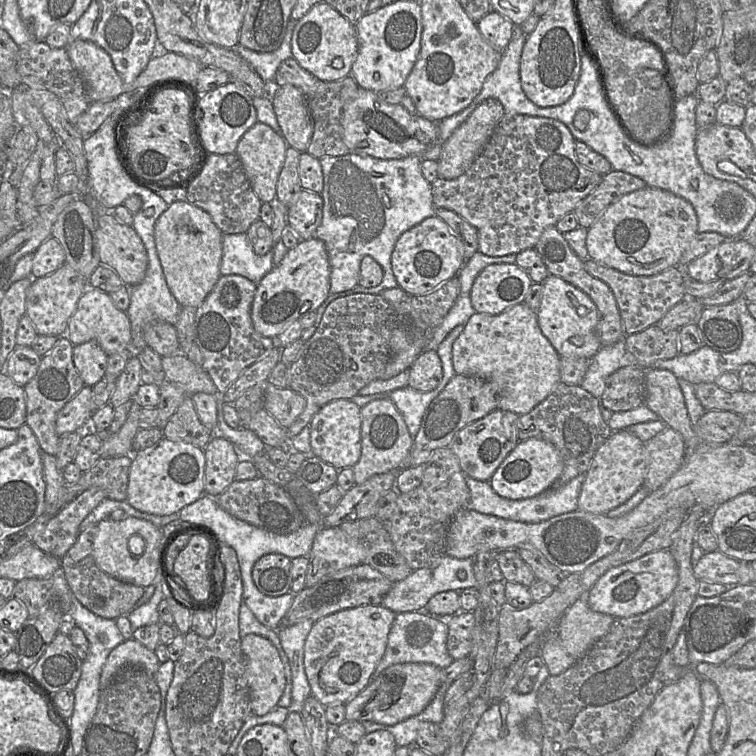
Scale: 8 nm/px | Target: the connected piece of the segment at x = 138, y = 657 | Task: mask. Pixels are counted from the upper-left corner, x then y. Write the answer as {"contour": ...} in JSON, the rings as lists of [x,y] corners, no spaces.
{"contour":[[[131,638],[116,646],[108,655],[100,675],[100,690],[107,687],[113,676],[125,666],[136,666],[154,676],[160,662],[154,651]]]}

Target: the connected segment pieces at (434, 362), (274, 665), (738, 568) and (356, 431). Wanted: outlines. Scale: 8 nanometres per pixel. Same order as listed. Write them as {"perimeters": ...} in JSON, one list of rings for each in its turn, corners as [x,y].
{"perimeters":[[[[424,350],[409,367],[408,386],[429,392],[437,388],[442,376],[442,362],[436,350]]],[[[244,636],[241,648],[245,657],[245,677],[251,711],[253,715],[263,716],[278,706],[284,692],[284,666],[277,648],[264,636]]],[[[721,551],[705,553],[693,566],[699,581],[724,585],[746,585],[753,581],[750,563],[731,558]]],[[[351,399],[330,401],[314,414],[309,423],[312,453],[337,470],[353,468],[362,452],[361,425],[361,408]]]]}

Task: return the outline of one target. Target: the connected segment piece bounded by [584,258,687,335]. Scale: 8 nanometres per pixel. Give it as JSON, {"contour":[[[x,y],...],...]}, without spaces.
{"contour":[[[588,258],[584,261],[584,268],[590,275],[605,282],[613,292],[626,335],[655,325],[669,309],[687,297],[684,289],[684,269],[678,266],[669,267],[651,276],[634,276]]]}

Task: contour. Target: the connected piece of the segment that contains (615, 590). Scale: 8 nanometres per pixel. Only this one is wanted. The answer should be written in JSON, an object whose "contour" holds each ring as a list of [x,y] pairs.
{"contour":[[[669,549],[654,551],[609,569],[588,592],[589,607],[615,618],[643,614],[665,601],[678,584],[676,560]]]}

